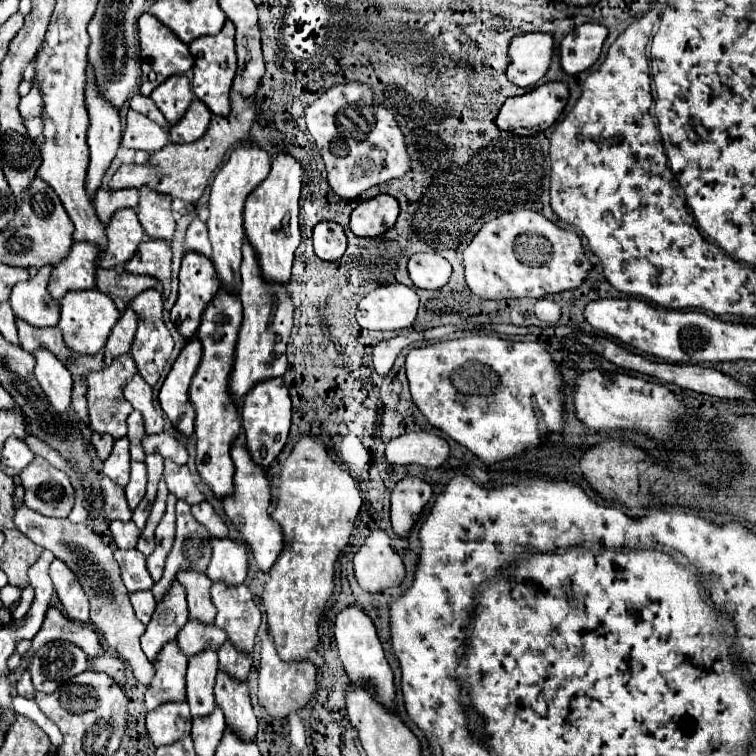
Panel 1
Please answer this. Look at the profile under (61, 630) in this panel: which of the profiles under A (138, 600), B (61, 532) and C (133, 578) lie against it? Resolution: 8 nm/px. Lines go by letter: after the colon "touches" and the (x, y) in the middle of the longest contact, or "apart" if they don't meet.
A: apart
B: touches (98, 633)
C: apart

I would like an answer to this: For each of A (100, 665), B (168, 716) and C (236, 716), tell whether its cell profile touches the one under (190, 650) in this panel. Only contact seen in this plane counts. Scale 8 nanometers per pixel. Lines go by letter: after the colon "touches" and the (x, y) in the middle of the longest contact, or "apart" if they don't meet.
A: apart
B: apart
C: apart

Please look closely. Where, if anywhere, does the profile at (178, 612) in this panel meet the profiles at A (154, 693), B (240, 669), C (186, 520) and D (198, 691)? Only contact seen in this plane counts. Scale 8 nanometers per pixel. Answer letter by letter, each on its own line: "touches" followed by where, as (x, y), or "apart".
A: touches (162, 649)
B: apart
C: touches (167, 591)
D: apart

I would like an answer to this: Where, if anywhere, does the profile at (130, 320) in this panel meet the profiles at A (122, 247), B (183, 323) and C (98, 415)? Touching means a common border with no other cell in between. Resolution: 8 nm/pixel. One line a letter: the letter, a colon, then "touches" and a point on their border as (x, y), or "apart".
A: apart
B: apart
C: touches (116, 357)

